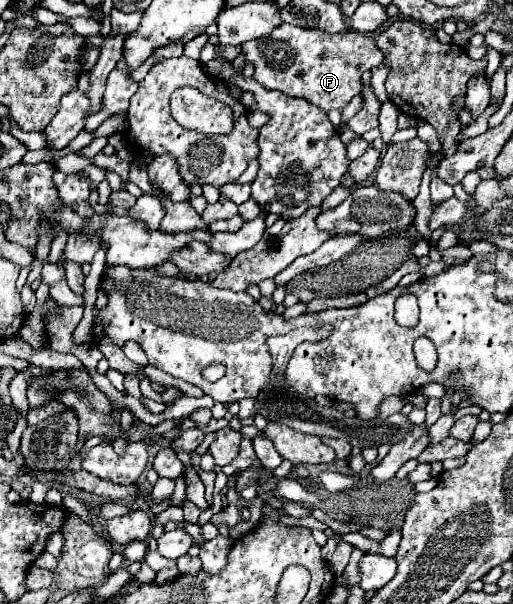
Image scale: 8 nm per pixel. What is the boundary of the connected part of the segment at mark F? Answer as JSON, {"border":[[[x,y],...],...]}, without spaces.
{"border":[[[284,22],[280,26],[276,26],[268,38],[256,38],[256,40],[244,42],[240,48],[242,48],[240,54],[244,56],[244,64],[254,64],[254,76],[260,84],[264,84],[266,88],[272,88],[272,90],[280,90],[284,94],[306,98],[308,102],[322,108],[324,112],[328,112],[332,108],[340,110],[342,106],[346,106],[350,102],[350,98],[360,94],[360,76],[366,70],[380,66],[384,60],[382,52],[376,48],[374,40],[366,34],[360,34],[354,30],[348,30],[344,34],[328,34],[324,30],[298,28],[298,26],[284,24]]]}

